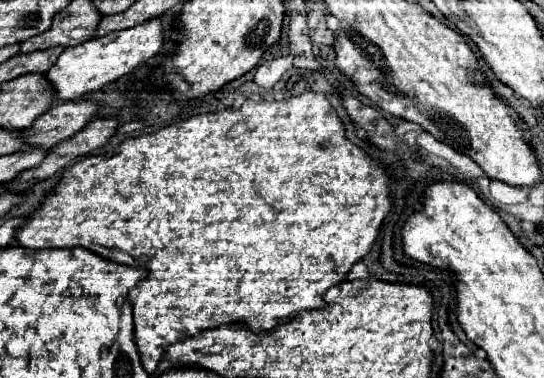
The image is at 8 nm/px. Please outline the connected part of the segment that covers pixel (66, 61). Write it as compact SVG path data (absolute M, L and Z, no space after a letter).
M155 17L155 19L143 21L135 27L107 33L103 37L93 37L81 45L65 49L59 55L57 63L45 75L53 83L59 99L63 99L63 101L81 99L83 95L97 91L103 85L127 75L137 65L147 63L151 57L155 57L163 49L163 45L165 45L163 39L165 39L163 37L163 23L159 17Z

